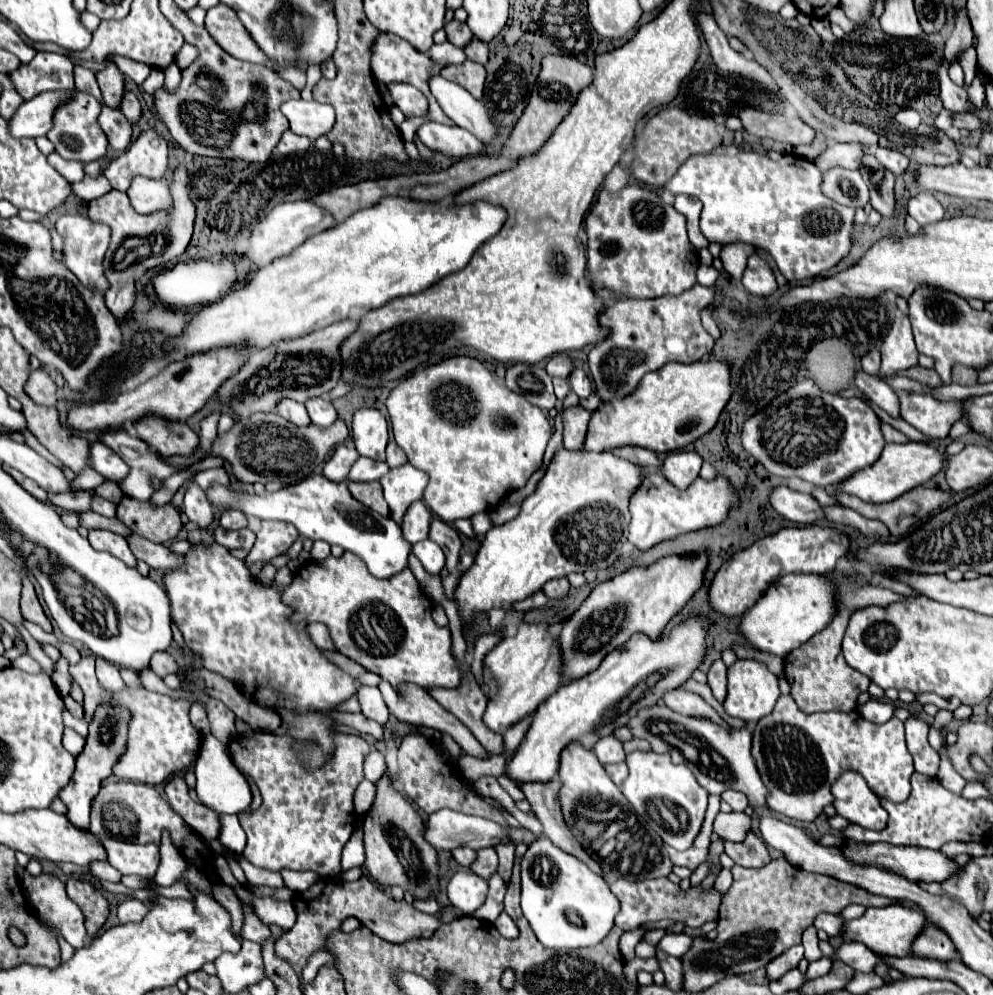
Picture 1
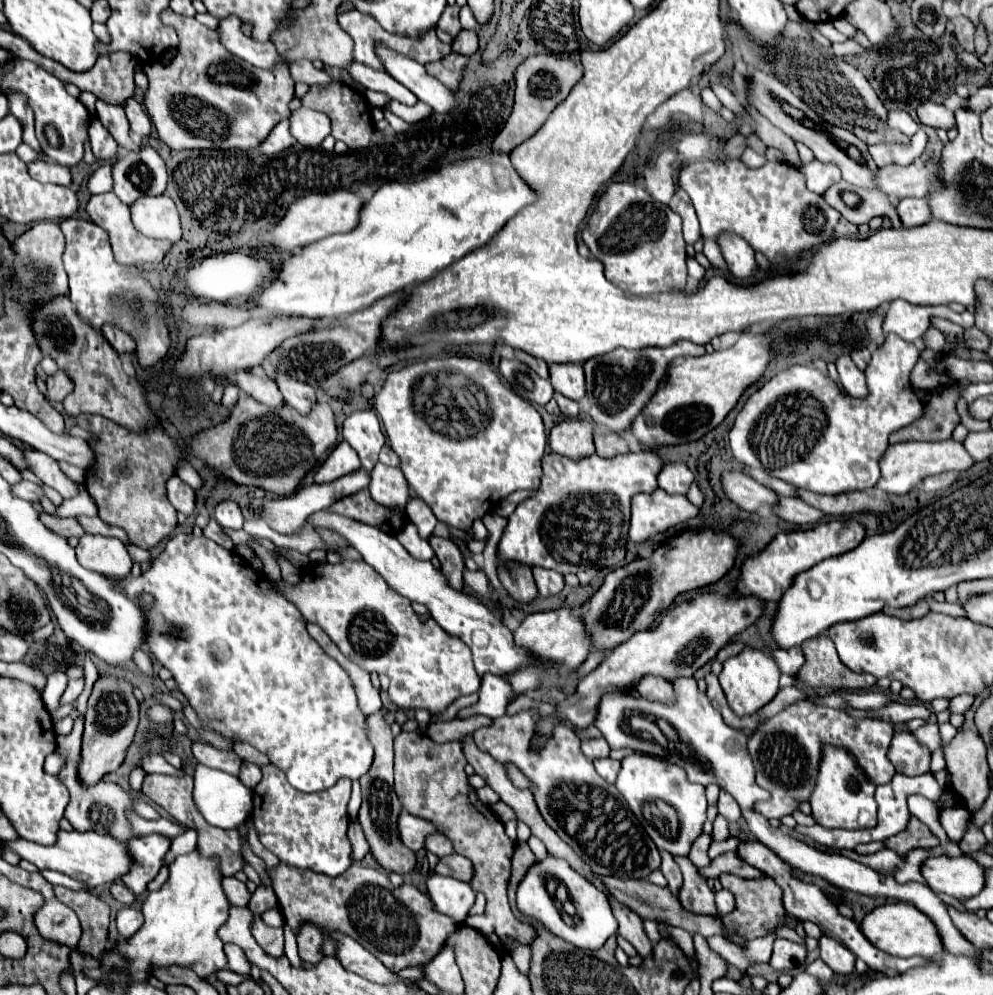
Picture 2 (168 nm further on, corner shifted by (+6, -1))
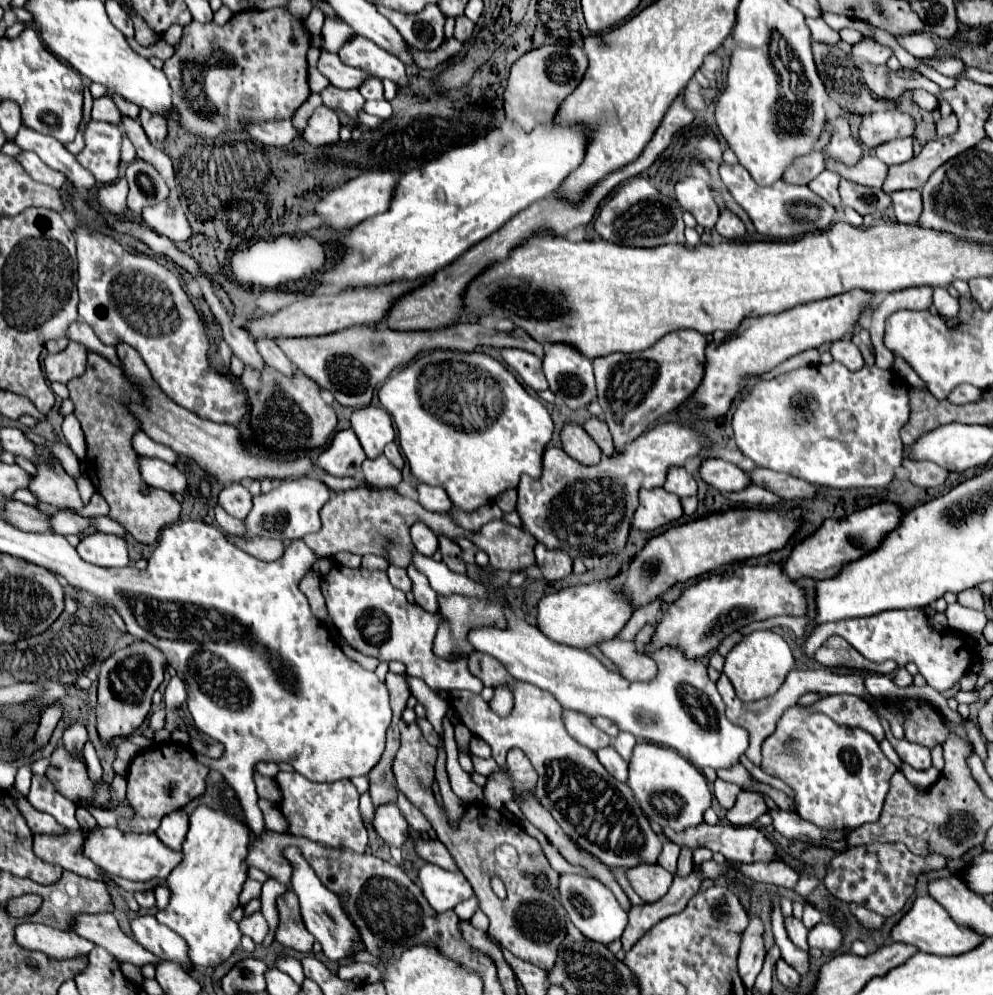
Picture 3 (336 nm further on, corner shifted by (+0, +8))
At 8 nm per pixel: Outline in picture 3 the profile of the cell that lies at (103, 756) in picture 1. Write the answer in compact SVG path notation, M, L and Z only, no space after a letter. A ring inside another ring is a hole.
M133 642L131 646L111 654L111 658L101 664L95 708L97 734L101 744L107 746L117 736L129 736L143 724L145 716L151 710L151 696L163 680L163 668L163 654L147 642Z

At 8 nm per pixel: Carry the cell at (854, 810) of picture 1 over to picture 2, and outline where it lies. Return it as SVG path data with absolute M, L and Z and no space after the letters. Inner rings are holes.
M825 745L821 751L817 783L811 793L811 815L825 829L865 829L877 825L877 803L873 799L875 783L859 769L855 757L843 747Z

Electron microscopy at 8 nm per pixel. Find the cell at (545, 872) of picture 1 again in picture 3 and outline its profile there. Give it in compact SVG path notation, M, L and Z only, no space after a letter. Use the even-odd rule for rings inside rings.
M561 874L557 892L559 892L559 902L565 906L571 922L581 930L585 938L609 944L621 936L627 924L627 912L619 906L617 898L605 884L601 884L595 878L585 878L579 874Z

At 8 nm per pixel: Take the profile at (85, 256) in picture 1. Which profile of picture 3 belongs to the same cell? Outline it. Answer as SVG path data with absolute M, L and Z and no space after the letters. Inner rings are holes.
M79 226L79 228L73 230L73 234L75 234L75 240L77 240L77 272L79 272L77 288L79 288L79 298L81 298L81 300L79 300L79 318L85 320L85 322L93 328L93 332L97 334L97 338L99 338L103 344L115 346L117 342L127 342L127 344L135 346L135 350L139 350L141 358L145 360L147 368L151 370L153 380L159 384L159 388L161 388L161 390L163 390L175 404L179 404L179 406L183 406L183 408L195 412L197 416L201 416L201 418L205 418L205 420L211 420L211 422L237 424L237 422L245 416L245 412L247 412L247 398L245 398L243 388L241 388L239 384L233 384L229 378L225 378L225 376L219 374L215 368L211 368L209 358L207 358L209 342L207 342L207 338L205 338L203 326L201 326L201 322L199 322L199 316L197 316L197 312L195 312L195 308L193 308L189 296L185 294L185 290L181 292L181 282L179 282L179 278L177 278L173 272L169 272L165 266L157 264L155 258L151 256L140 253L127 254L127 252L123 250L123 246L121 246L117 240L113 240L109 234L103 234L103 232L99 232L99 230L91 228L91 226Z

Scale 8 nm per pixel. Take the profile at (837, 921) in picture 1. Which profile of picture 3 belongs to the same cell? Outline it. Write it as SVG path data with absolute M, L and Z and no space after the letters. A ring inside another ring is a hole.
M805 904L805 912L803 912L803 924L805 924L805 928L813 928L813 926L817 926L819 922L823 920L823 914L813 906L813 904Z

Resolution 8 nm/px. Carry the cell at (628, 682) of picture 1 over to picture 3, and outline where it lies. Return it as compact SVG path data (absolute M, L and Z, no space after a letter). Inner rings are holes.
M779 564L767 566L735 566L717 576L707 576L701 582L687 588L679 600L675 600L663 618L655 624L651 644L643 648L643 654L659 650L663 646L681 648L689 660L703 658L717 650L721 640L731 632L773 616L803 616L807 610L803 590L781 574Z

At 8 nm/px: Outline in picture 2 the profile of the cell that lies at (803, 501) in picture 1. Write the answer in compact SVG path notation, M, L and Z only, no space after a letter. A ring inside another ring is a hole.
M739 471L723 473L721 487L725 495L745 511L757 511L761 505L773 507L777 503L777 495L769 487L757 483L755 479Z

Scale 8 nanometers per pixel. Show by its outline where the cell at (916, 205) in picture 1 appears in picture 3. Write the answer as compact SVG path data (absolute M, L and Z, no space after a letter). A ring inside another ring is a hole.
M897 190L891 194L893 200L893 210L895 210L895 218L899 222L917 222L923 210L923 202L921 202L921 192L919 190Z

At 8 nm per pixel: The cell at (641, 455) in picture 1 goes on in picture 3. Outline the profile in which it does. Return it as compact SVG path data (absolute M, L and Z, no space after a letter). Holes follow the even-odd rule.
M589 418L583 428L587 430L587 434L597 442L597 446L603 450L605 456L611 456L615 452L615 444L613 444L613 438L611 438L611 432L607 428L607 424L599 418Z

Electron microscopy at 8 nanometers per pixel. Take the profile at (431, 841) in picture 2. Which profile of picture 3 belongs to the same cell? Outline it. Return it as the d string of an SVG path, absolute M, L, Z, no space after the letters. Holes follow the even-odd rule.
M399 794L399 800L397 800L397 806L399 806L399 810L403 810L403 816L407 818L407 822L409 822L409 826L415 830L415 832L419 832L419 834L427 834L429 830L431 830L431 824L429 824L429 820L403 796L403 794Z

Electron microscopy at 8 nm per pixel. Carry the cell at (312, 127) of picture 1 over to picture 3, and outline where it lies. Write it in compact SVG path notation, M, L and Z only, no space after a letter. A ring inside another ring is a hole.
M319 106L309 116L303 138L313 146L335 144L339 142L339 126L339 116L331 108Z

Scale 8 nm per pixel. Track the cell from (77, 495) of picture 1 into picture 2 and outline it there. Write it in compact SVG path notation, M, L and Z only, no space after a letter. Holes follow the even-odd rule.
M21 481L17 485L11 485L11 491L13 491L13 495L17 495L25 501L39 501L39 497L43 495L43 491L31 481Z

